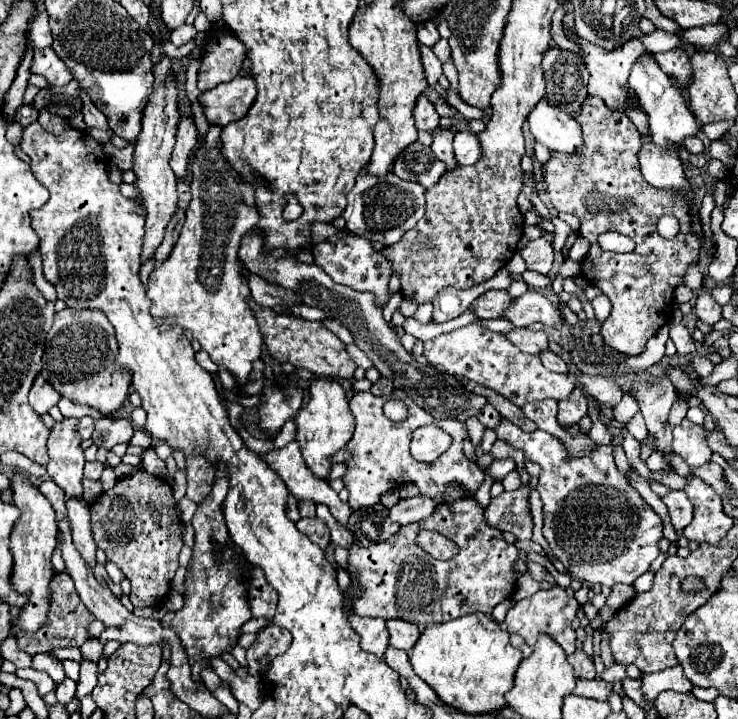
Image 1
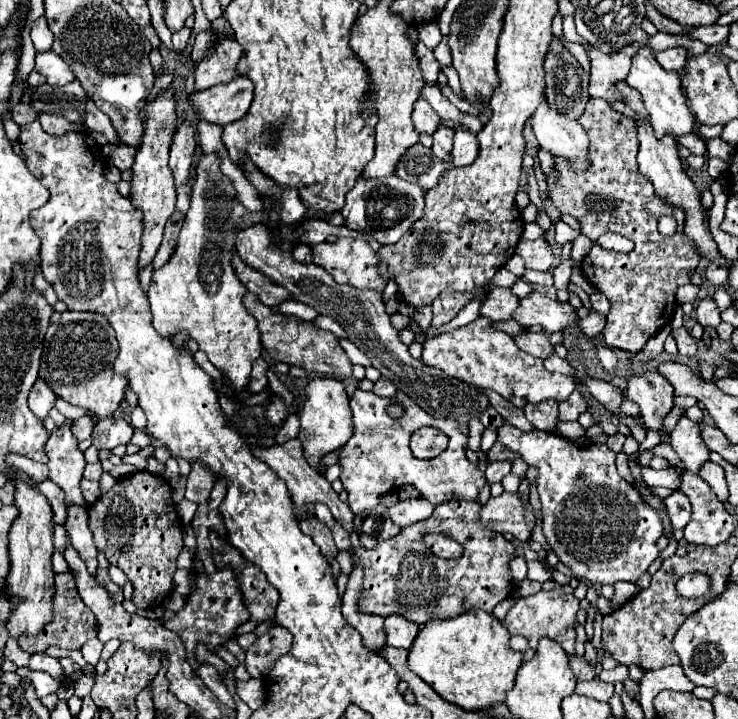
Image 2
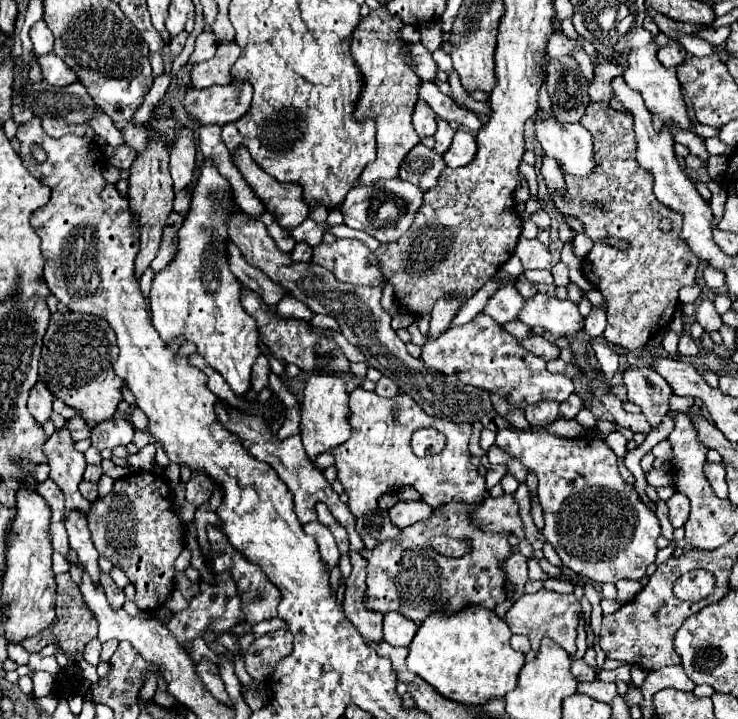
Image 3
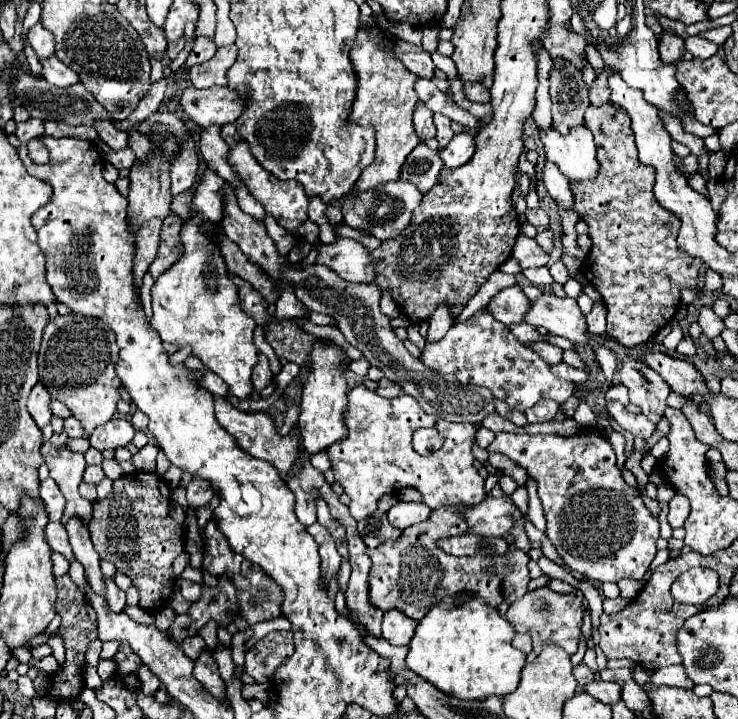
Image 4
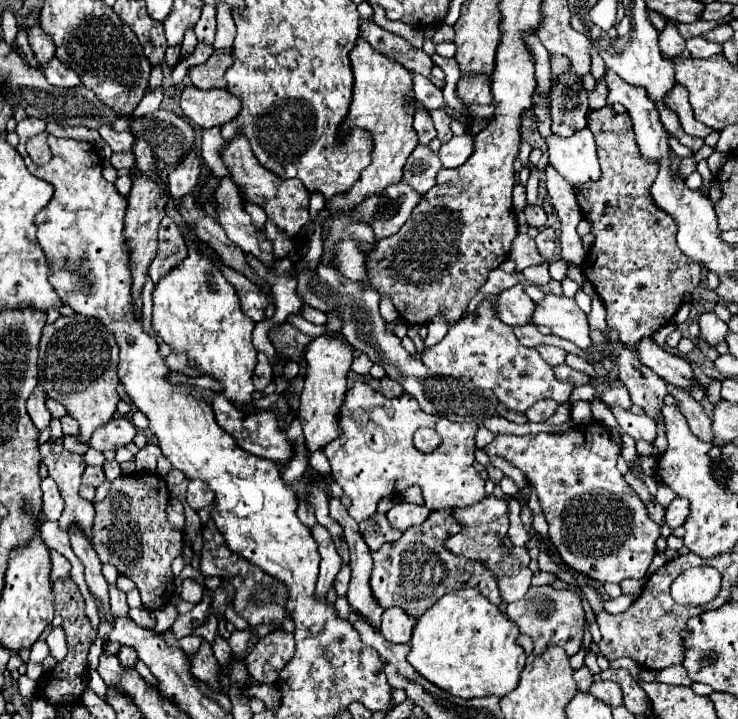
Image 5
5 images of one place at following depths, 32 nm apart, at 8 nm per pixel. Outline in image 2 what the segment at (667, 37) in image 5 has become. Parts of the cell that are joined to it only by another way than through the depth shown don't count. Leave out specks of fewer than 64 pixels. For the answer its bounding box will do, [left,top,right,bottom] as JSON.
[656,48,688,76]

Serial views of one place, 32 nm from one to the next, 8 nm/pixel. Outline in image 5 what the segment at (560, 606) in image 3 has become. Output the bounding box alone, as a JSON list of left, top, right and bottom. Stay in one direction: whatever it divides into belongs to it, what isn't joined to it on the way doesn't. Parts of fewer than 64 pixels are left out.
[506,586,584,656]

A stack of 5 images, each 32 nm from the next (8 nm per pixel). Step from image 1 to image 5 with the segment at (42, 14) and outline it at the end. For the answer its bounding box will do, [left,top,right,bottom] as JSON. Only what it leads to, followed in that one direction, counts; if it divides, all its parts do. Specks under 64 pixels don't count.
[28,24,54,64]

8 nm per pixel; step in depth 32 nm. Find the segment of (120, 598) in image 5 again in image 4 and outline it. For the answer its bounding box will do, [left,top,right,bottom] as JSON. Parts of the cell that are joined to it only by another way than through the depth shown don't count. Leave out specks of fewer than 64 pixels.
[104,578,126,612]

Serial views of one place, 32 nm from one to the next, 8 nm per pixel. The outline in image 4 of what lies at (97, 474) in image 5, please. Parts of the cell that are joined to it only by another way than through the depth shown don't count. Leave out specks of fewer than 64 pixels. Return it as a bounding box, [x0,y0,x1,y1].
[84,466,104,484]

